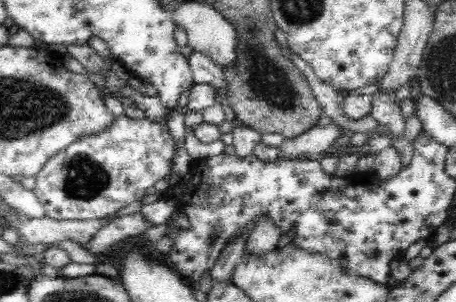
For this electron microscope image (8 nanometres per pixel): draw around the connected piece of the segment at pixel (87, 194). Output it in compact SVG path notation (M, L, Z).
M123 114L114 118L112 127L102 130L100 134L86 134L50 157L44 163L42 171L39 171L35 177L33 192L50 219L56 221L104 219L134 201L142 200L148 187L153 187L157 181L168 177L172 169L174 153L176 153L176 142L170 137L165 117L152 121L146 116L142 119L132 119Z

